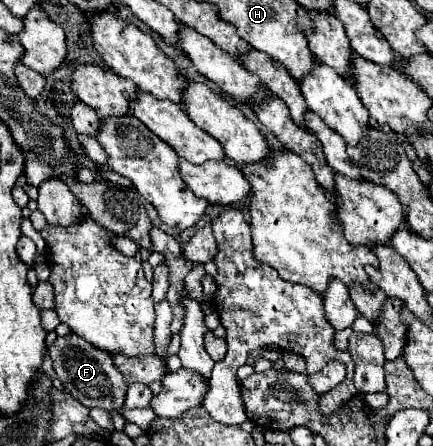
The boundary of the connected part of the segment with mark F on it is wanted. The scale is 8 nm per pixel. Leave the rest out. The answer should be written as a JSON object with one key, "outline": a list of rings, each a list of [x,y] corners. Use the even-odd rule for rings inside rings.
{"outline":[[[68,334],[64,338],[56,338],[54,344],[48,348],[50,358],[54,362],[54,372],[60,378],[62,386],[84,406],[88,408],[104,408],[104,410],[120,410],[124,406],[128,384],[124,374],[114,366],[112,356],[106,350],[84,342],[84,338],[76,334]]]}

